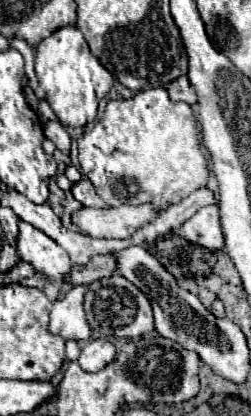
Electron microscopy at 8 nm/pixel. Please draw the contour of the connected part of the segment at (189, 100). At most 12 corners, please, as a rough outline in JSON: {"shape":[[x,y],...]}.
{"shape":[[186,76],[170,82],[172,102],[194,106],[198,96]]}

